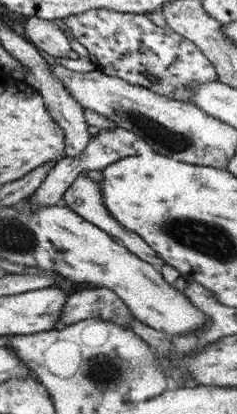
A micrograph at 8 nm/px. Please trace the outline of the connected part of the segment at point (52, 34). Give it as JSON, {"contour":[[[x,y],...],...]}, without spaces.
{"contour":[[[30,16],[24,23],[23,35],[32,45],[52,57],[66,58],[67,51],[71,50],[62,30],[50,20]]]}

